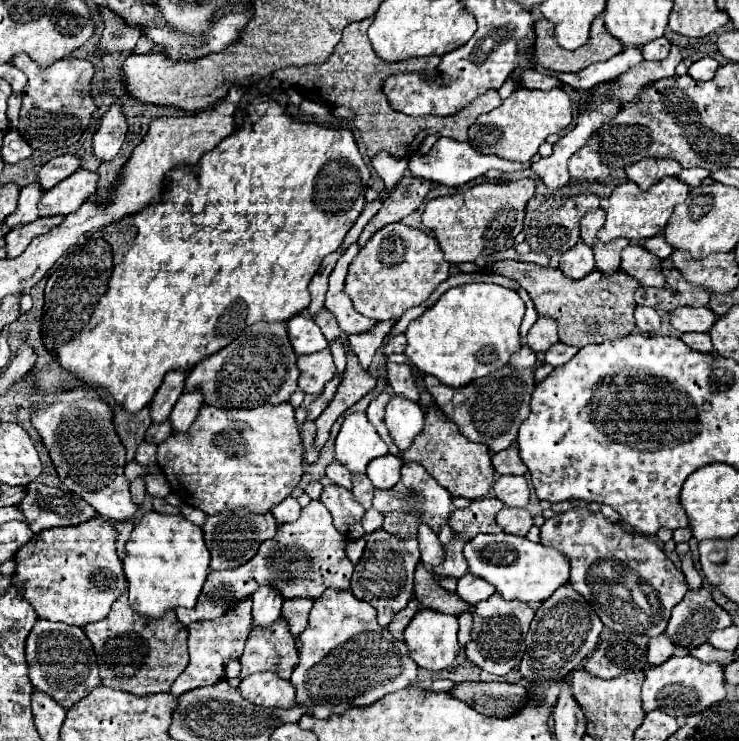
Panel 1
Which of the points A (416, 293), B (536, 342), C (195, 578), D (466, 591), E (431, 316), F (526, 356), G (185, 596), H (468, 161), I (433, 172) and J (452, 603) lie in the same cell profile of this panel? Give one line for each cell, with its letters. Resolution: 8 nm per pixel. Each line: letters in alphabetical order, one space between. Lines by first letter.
A
B
C G
D
E
F
H I
J

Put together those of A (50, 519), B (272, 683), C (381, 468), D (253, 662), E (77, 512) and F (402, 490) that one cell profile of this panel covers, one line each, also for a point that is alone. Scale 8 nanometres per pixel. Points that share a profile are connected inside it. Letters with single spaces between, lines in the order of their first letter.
A E
B
C
D
F

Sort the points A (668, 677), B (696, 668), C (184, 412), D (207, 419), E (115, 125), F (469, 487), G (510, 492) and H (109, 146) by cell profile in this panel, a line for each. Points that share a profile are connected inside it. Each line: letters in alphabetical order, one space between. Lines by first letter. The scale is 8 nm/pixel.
A B
C
D
E H
F
G

